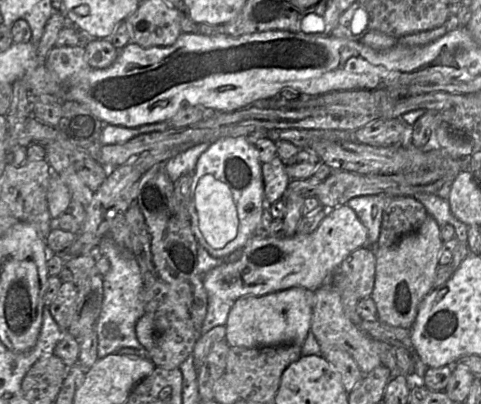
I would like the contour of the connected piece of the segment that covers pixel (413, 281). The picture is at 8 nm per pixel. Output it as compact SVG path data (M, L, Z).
M427 216L414 232L405 235L395 244L375 249L376 269L374 287L370 297L377 308L378 320L391 326L410 328L424 297L434 288L435 272L443 244L440 225Z

